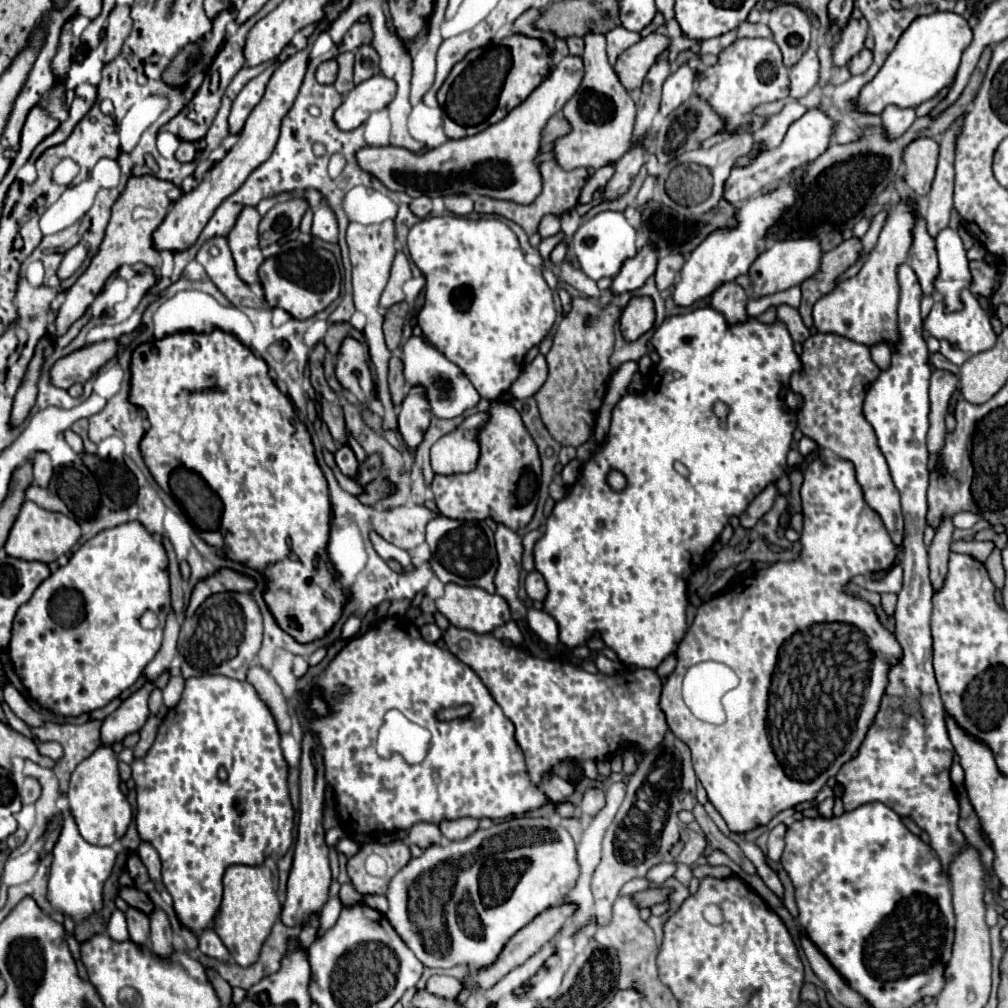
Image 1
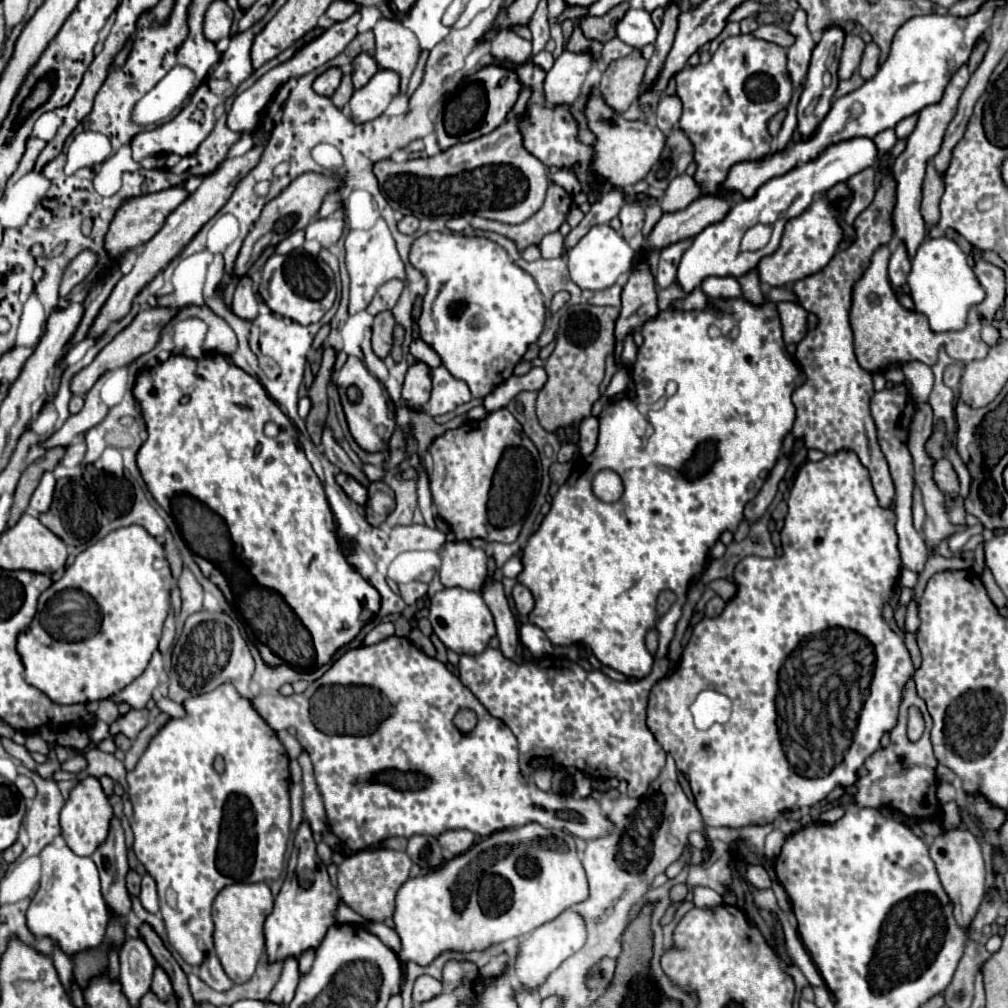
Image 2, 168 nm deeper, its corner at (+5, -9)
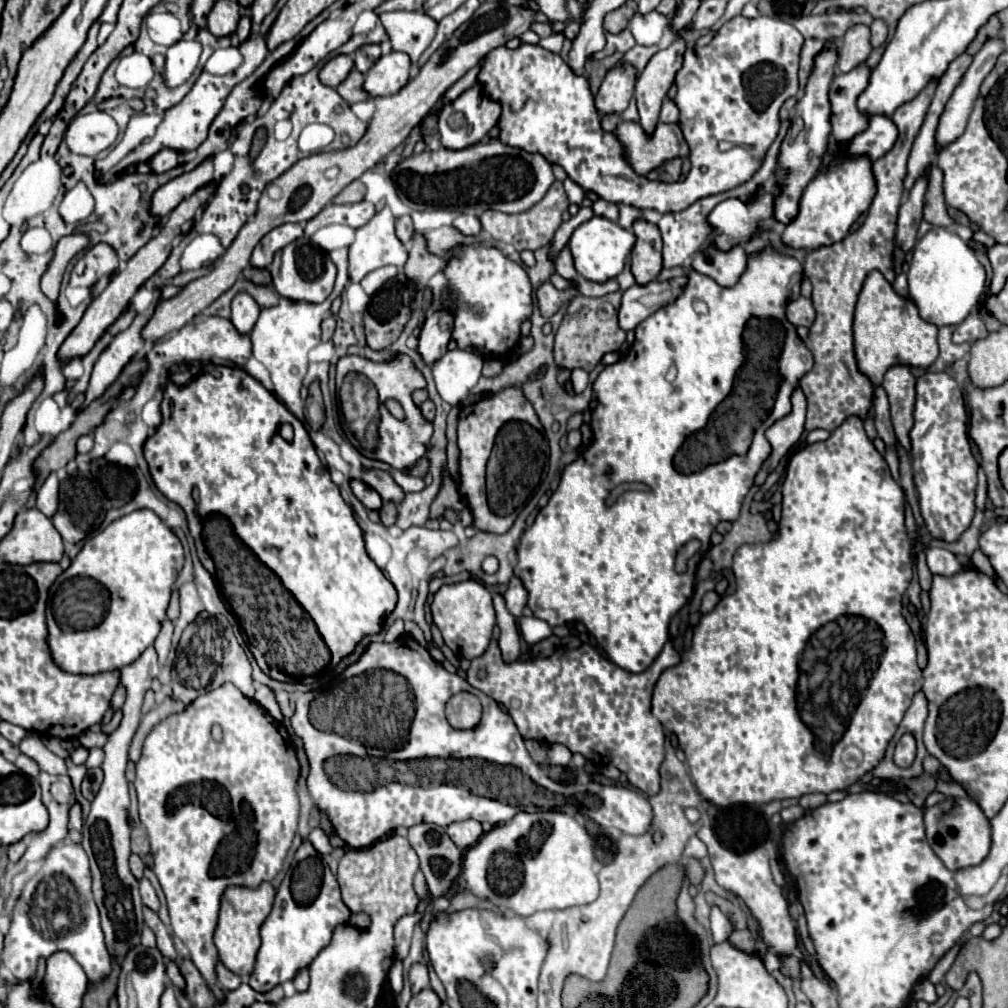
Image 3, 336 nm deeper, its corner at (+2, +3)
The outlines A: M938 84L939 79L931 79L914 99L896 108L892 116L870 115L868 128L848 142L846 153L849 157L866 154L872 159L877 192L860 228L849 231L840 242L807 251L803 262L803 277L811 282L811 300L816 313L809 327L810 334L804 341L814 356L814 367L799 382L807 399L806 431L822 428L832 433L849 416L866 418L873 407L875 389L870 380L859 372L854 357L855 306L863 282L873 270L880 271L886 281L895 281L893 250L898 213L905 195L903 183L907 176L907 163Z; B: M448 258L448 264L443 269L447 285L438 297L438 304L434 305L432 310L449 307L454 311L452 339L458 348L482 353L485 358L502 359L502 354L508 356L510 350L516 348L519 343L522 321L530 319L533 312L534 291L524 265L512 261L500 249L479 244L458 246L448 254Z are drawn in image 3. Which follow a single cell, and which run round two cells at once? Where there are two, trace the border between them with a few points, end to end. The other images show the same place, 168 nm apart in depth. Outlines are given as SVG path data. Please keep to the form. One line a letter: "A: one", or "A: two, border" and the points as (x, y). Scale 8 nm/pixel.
A: two, border (891, 116), (891, 120), (898, 130), (896, 141), (889, 150), (873, 161)
B: one

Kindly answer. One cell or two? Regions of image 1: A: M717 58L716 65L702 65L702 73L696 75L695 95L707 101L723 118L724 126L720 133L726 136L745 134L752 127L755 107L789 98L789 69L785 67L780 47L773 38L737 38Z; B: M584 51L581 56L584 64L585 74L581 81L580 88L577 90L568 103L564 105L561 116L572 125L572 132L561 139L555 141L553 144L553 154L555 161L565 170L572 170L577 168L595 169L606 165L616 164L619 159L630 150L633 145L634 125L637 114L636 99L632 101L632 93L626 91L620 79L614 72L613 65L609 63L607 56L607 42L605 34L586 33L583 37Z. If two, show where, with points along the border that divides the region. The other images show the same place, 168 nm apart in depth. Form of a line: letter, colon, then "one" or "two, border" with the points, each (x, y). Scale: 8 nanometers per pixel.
A: one
B: one

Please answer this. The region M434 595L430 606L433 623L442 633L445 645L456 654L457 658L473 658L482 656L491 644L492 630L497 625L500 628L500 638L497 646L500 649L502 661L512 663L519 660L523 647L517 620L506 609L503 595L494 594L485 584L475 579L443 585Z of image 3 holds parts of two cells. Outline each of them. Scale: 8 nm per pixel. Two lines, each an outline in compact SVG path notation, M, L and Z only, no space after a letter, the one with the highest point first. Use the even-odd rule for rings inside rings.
M468 579L463 582L452 583L450 585L443 585L439 588L438 592L434 595L434 599L430 606L432 612L433 623L438 627L438 630L442 633L445 645L456 654L457 658L466 658L472 661L473 658L482 656L491 644L492 630L496 623L495 609L493 605L494 593L490 588L487 588L485 584L475 579Z
M494 594L493 605L496 615L495 625L500 628L500 638L497 639L497 646L500 649L502 661L512 663L519 660L523 647L519 633L517 620L506 609L503 595Z

